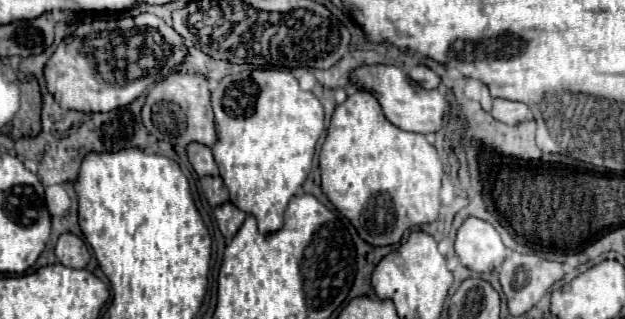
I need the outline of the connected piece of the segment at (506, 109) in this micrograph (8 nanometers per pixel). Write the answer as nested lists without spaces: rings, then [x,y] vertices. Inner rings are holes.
[[[495,98],[491,116],[503,124],[515,126],[529,116],[529,108],[523,102],[511,102],[511,100],[503,100],[503,98]]]

